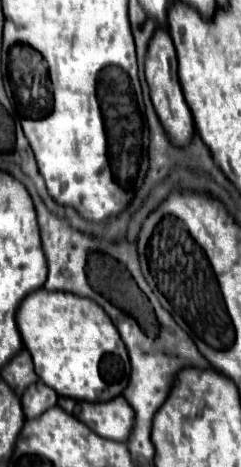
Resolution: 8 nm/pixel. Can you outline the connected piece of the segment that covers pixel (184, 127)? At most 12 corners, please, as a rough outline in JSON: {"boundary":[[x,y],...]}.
{"boundary":[[168,29],[146,51],[154,109],[176,145],[190,143],[192,113]]}

